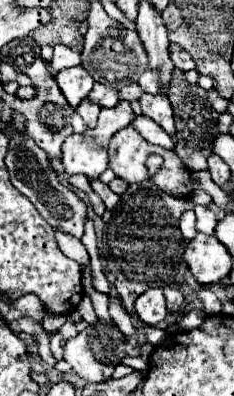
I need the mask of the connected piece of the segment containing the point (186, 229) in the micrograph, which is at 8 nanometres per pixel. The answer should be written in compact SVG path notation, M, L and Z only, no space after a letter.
M187 210L181 220L179 220L179 228L181 228L181 234L185 240L193 240L197 230L195 230L195 214L191 210Z

